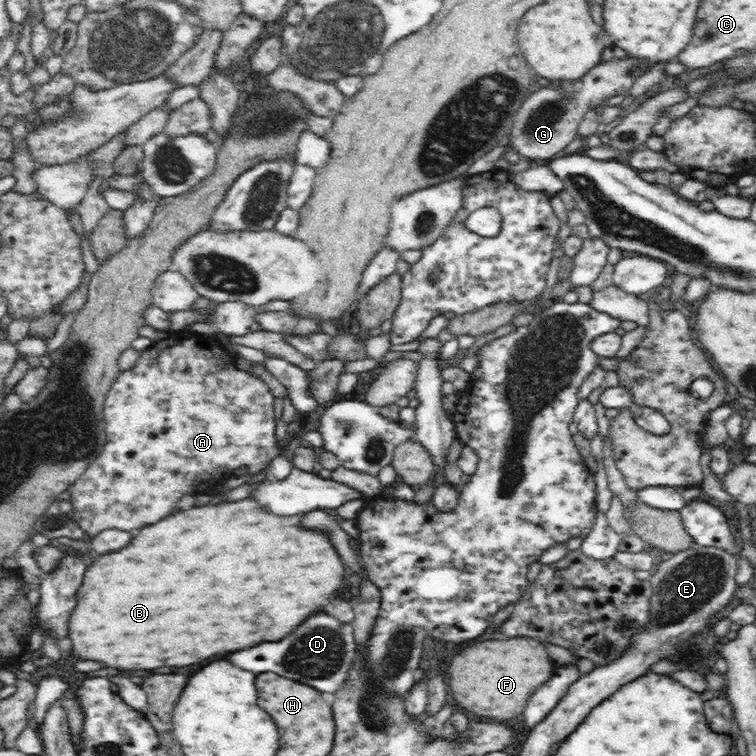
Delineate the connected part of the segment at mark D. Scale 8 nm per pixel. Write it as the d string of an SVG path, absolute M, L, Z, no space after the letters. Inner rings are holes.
M320 612L320 616L312 616L296 628L296 632L280 642L262 642L256 648L246 648L228 656L232 664L242 670L250 670L254 674L276 672L290 680L308 684L320 692L336 692L344 686L345 680L356 661L356 639L350 624L338 622L334 616ZM304 674L304 676L298 676Z

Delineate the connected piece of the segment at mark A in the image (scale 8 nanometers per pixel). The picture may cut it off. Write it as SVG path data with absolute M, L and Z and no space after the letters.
M192 334L190 340L172 340L170 337L167 339L164 339L164 342L160 344L160 342L154 342L154 346L151 346L147 348L146 350L142 351L142 356L140 356L140 359L138 360L136 366L132 368L131 370L122 371L116 380L112 380L111 386L109 388L109 392L106 394L105 403L103 406L103 419L104 419L104 426L103 430L106 433L105 436L105 443L104 446L101 448L100 454L98 454L98 458L94 460L92 463L88 465L88 468L83 472L82 476L74 482L74 484L71 484L68 486L67 490L70 493L70 500L69 502L72 503L72 519L78 523L78 527L82 528L85 532L85 536L87 539L87 534L90 534L89 540L92 538L95 538L96 535L99 534L99 532L106 531L109 528L118 528L121 531L125 530L132 530L132 528L142 528L147 527L148 525L158 523L163 518L166 518L168 514L172 514L172 508L180 502L180 498L182 498L185 494L192 494L196 495L198 493L205 493L210 494L210 491L214 486L217 484L220 485L221 483L224 483L224 481L229 478L230 476L233 476L237 469L241 468L242 466L248 468L248 473L251 474L258 474L261 472L265 472L268 470L269 465L271 463L271 460L273 458L276 458L276 456L280 455L280 448L278 449L278 440L276 439L276 421L274 421L274 399L272 392L270 391L270 388L262 379L259 377L256 377L256 375L252 375L246 371L239 370L237 366L234 366L232 362L230 362L230 354L224 354L224 352L220 352L220 348L218 348L218 342L212 342L208 340L202 340L200 336L196 338L195 334Z

